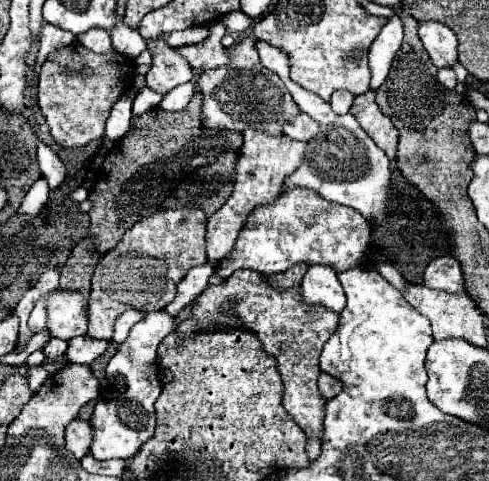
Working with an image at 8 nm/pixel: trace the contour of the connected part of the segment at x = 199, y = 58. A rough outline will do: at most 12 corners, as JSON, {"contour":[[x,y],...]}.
{"contour":[[225,24],[211,26],[211,36],[195,46],[177,48],[195,70],[229,64],[221,46]]}

